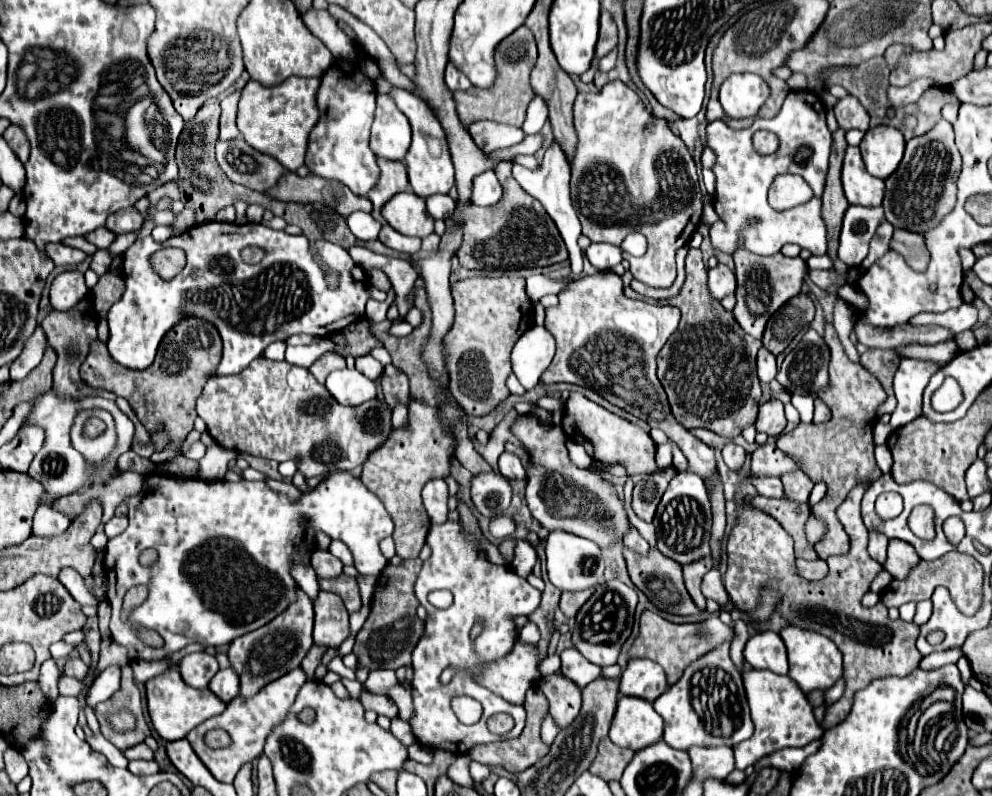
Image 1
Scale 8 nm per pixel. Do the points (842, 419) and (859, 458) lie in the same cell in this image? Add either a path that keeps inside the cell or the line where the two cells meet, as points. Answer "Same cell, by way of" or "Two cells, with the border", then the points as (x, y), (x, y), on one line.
Same cell, by way of (849, 439)

